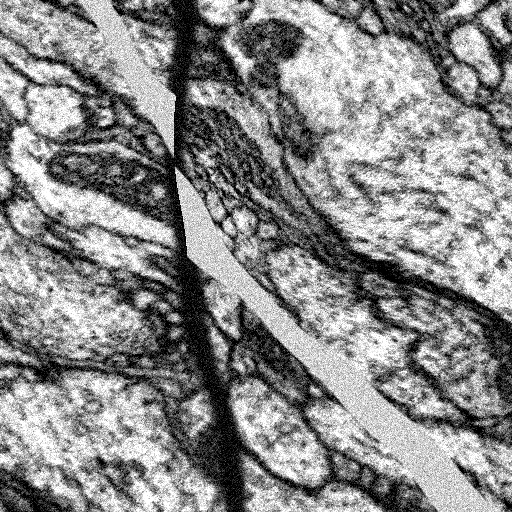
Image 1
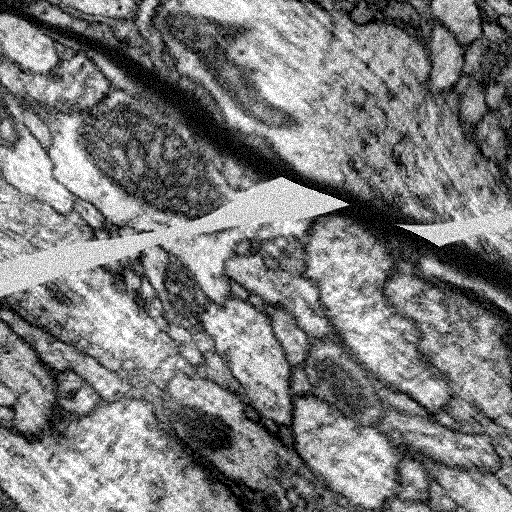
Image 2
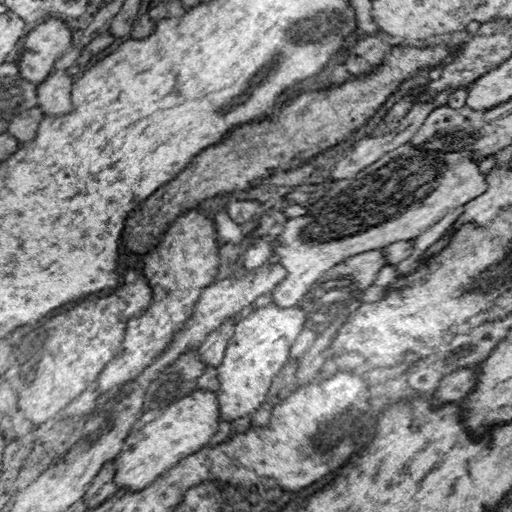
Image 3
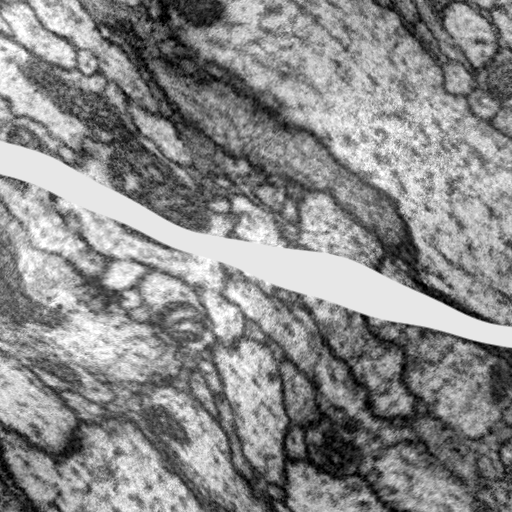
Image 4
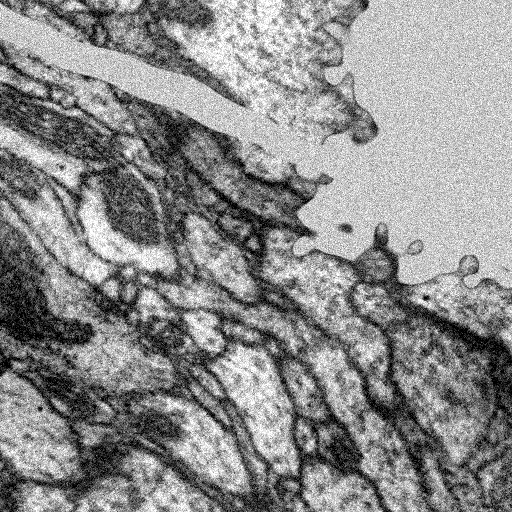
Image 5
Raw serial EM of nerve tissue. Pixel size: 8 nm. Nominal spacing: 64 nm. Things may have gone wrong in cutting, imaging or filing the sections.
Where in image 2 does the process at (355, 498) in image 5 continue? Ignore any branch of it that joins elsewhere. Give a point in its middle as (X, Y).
(352, 459)

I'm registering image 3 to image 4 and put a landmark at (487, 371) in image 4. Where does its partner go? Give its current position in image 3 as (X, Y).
(45, 343)

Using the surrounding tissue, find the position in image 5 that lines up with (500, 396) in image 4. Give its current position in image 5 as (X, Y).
(484, 412)

